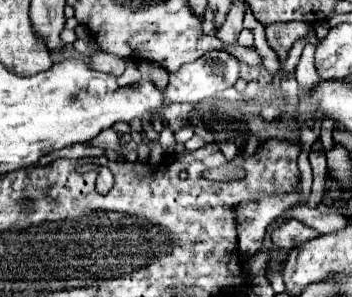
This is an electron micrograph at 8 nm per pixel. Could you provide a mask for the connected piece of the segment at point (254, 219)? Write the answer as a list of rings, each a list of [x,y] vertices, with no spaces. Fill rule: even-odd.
[[[290,193],[282,197],[264,197],[258,203],[244,203],[236,209],[238,215],[238,247],[242,255],[252,255],[262,247],[262,235],[270,221],[282,215],[300,199],[300,193]]]

